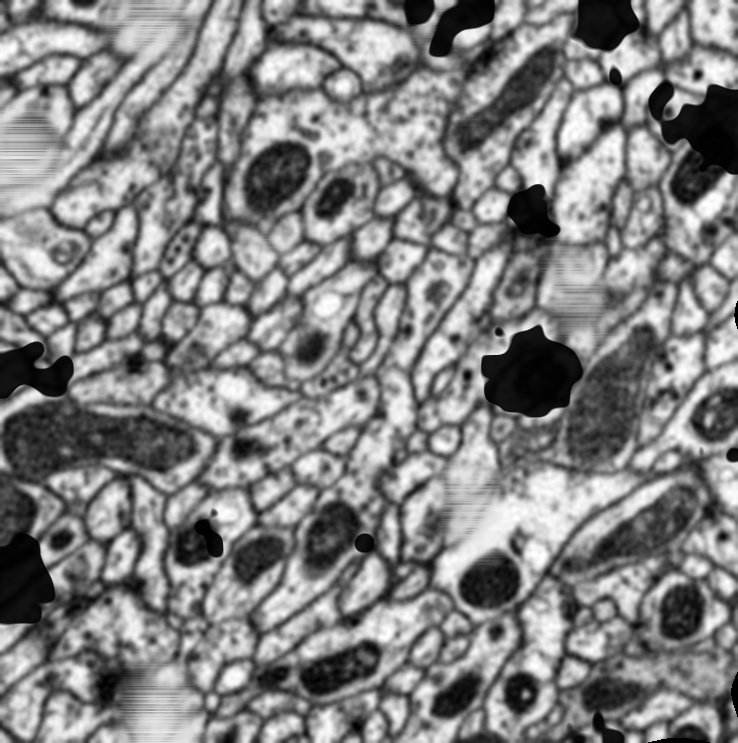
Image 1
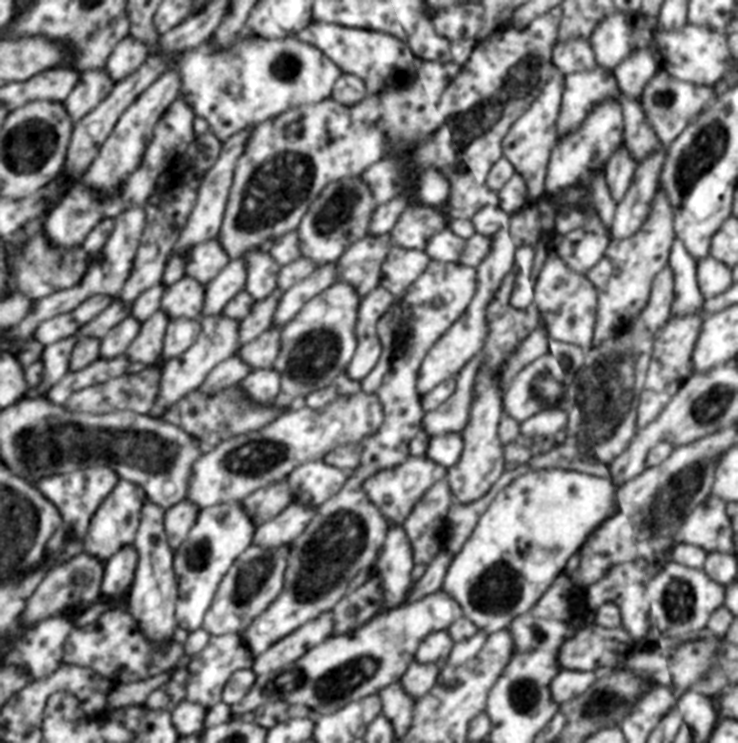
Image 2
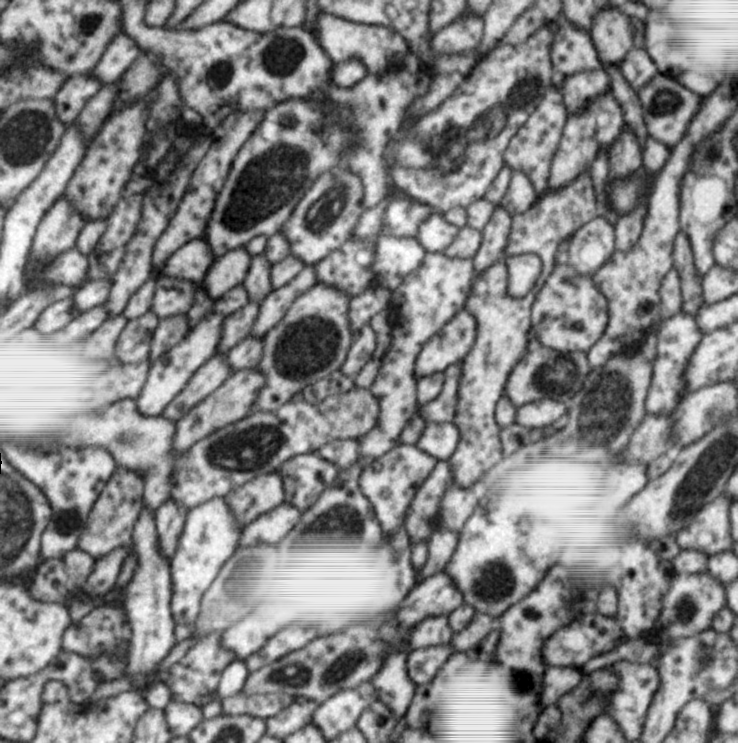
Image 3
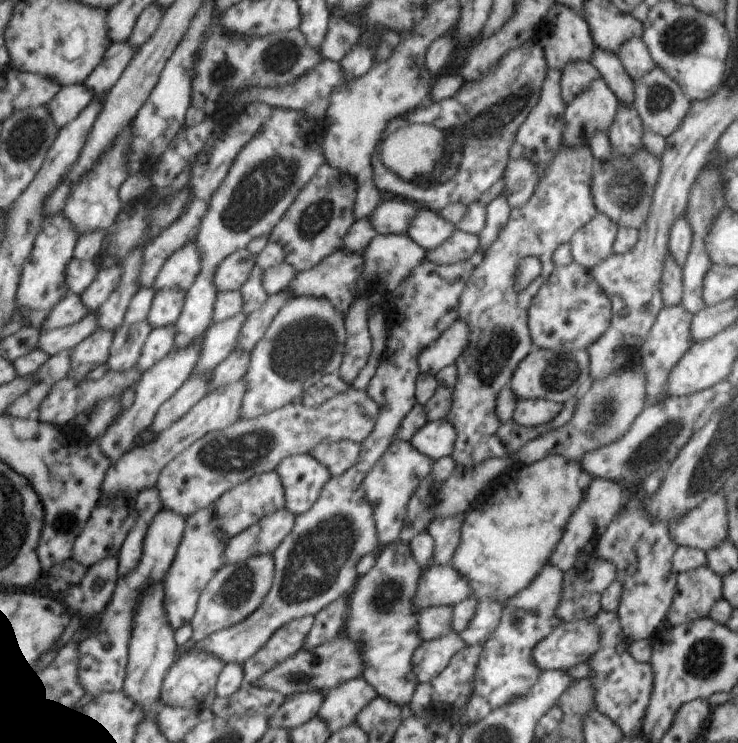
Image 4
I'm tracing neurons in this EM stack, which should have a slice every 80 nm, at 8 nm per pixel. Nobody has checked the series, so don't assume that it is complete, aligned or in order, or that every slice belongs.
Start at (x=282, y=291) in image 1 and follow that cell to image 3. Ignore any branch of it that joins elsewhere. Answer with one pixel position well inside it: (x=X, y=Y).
(x=236, y=327)

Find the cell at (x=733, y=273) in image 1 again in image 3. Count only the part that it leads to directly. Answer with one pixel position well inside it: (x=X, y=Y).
(x=735, y=245)

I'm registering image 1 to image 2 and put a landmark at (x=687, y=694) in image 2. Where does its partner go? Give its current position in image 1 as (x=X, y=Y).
(x=691, y=703)

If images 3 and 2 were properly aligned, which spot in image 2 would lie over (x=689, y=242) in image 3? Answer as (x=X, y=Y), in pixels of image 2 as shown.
(x=685, y=233)

